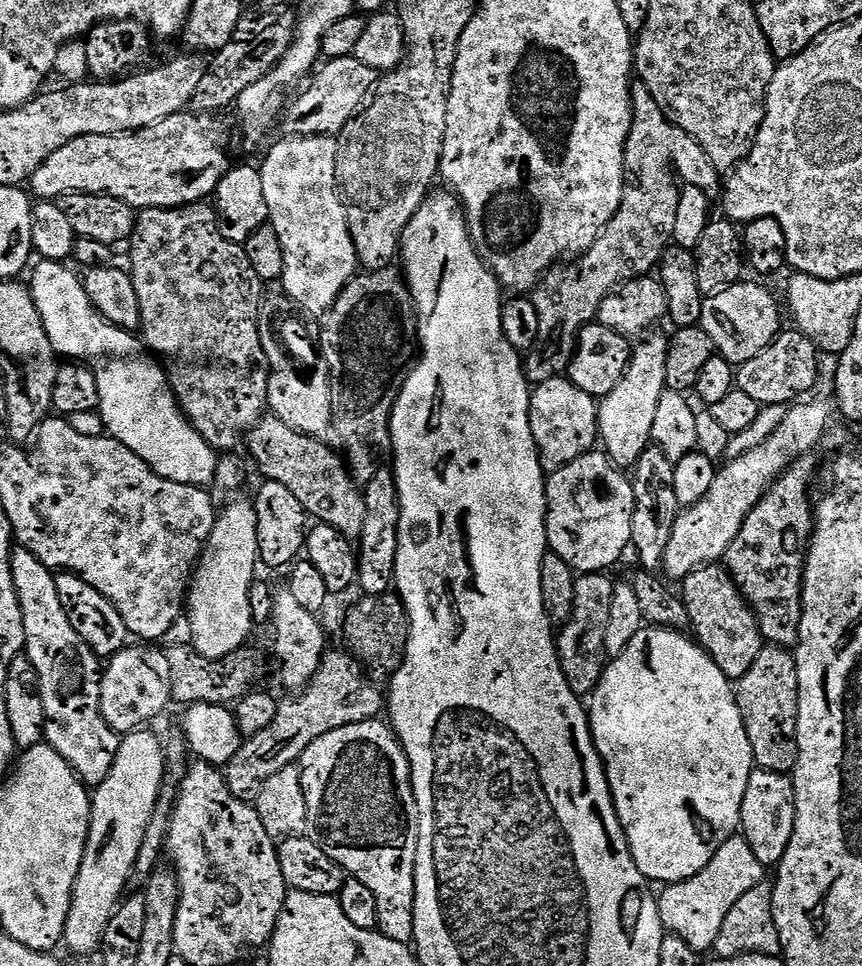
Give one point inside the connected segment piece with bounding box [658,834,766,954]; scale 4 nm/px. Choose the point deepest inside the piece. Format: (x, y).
(694, 909)

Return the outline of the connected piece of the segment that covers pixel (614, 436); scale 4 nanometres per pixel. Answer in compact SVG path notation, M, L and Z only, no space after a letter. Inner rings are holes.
M648 334L632 348L632 357L626 366L626 374L610 394L599 401L599 443L613 464L621 470L635 469L638 458L653 443L654 418L658 402L666 389L666 354L669 337Z

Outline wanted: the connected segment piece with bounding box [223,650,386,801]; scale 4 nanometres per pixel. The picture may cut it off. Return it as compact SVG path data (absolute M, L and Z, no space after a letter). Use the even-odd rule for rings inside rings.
M325 651L324 663L308 687L297 691L293 700L281 699L274 714L274 722L270 722L266 730L258 730L258 734L247 737L241 743L238 754L230 758L223 769L230 794L239 800L251 801L266 778L278 774L278 770L286 770L286 766L296 764L301 754L314 742L318 742L322 734L330 734L330 730L342 730L342 726L377 719L385 711L386 696L375 687L379 688L369 679L360 661L351 652Z

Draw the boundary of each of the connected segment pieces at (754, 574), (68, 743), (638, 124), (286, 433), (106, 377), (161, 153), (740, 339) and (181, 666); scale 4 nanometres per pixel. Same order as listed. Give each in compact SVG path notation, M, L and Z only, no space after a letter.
M811 455L801 456L773 482L768 493L754 506L754 510L750 510L746 522L742 522L738 538L730 542L728 552L723 559L732 581L739 586L744 599L755 612L760 633L769 644L792 646L800 639L806 545L812 538L814 527L814 500L808 497L808 491L812 488L812 475L816 472L816 464L812 459Z
M19 546L12 549L12 577L14 578L14 590L18 594L18 602L22 610L22 622L24 623L24 652L28 657L28 661L34 666L34 670L38 674L38 686L42 694L42 706L46 710L46 726L44 727L45 741L58 752L66 760L69 766L76 772L79 780L84 781L85 785L95 786L102 783L106 778L106 774L110 774L110 766L112 758L120 749L121 737L114 729L102 718L102 710L100 709L100 678L102 675L101 657L95 656L92 651L82 642L82 638L78 638L78 634L74 634L74 626L70 626L70 618L66 618L66 610L62 610L62 601L58 599L58 586L56 585L56 576L53 569L48 568L42 562L38 562L38 558L34 558L34 554L30 554L30 550Z
M636 82L632 85L632 125L630 126L630 134L626 138L626 146L624 147L624 193L622 194L622 202L618 206L618 210L614 214L614 218L604 228L604 233L591 246L587 252L579 253L577 264L561 263L559 266L553 266L546 273L546 284L548 280L548 308L546 306L540 308L540 342L539 346L532 349L526 356L526 371L528 373L529 385L535 386L542 382L550 382L550 378L555 376L564 376L568 371L568 367L572 364L572 359L576 353L576 343L580 341L580 335L586 325L596 320L598 310L602 306L602 302L608 295L615 292L620 285L636 280L640 276L647 276L659 265L660 259L664 257L664 252L673 243L672 231L674 230L674 221L678 215L678 198L680 197L681 181L677 177L677 172L672 165L671 154L669 148L672 144L672 132L669 131L672 126L671 122L666 118L666 114L662 114L662 106L658 106L658 102L654 102L654 94L650 94L650 90L646 90L646 86L642 82Z
M273 414L265 415L264 419L251 428L246 437L246 448L247 444L248 452L256 459L256 464L260 467L261 477L264 480L282 482L282 486L286 486L290 490L290 494L294 494L294 498L298 498L298 502L302 502L309 517L315 518L321 524L334 526L350 541L359 541L362 526L366 522L366 502L363 491L352 479L352 473L348 471L339 451L336 453L334 449L327 448L323 439L316 439L306 433L300 433Z
M41 259L39 263L40 265L32 272L32 280L30 279L32 297L38 306L38 314L42 314L46 334L50 334L50 342L57 354L61 357L68 356L64 358L91 368L96 375L100 395L98 411L104 419L107 435L122 442L122 446L138 454L142 462L149 464L159 476L170 482L197 486L208 486L208 483L211 485L216 479L217 449L204 441L202 434L194 430L187 416L180 411L180 405L176 403L176 395L168 384L168 375L164 373L161 361L149 352L133 333L126 331L125 328L114 327L109 320L101 316L86 294L83 279L79 275L75 276L67 268L67 263L46 259Z
M185 110L158 122L152 128L143 128L137 132L118 136L90 134L74 138L74 142L68 142L62 146L62 150L54 150L54 154L50 154L50 158L46 158L46 162L34 170L30 178L30 192L33 197L44 202L56 202L76 194L94 194L113 196L137 210L187 208L189 204L207 201L215 193L218 182L222 182L228 173L229 167L227 126L215 115Z
M747 282L732 284L726 290L705 295L698 326L714 338L717 353L733 366L750 362L754 354L762 354L762 350L766 350L766 346L770 346L782 331L780 308L775 298L762 285Z
M180 644L171 649L167 654L168 668L166 664L166 675L170 685L170 700L173 705L184 704L222 704L225 706L235 705L237 700L247 696L264 680L268 672L268 656L259 652L253 646L245 646L236 652L226 654L217 660L206 658L198 654L195 648Z

